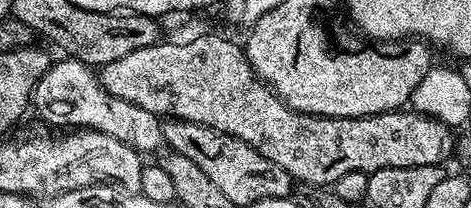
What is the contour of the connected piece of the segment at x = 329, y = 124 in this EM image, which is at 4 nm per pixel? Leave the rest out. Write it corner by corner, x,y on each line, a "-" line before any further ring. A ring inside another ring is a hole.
203,34
188,42
157,41
104,64
98,75
105,92
118,96
120,100
129,100
129,104
137,104
137,108
145,108
145,112
153,112
160,119
189,120
193,124
217,128
217,132
225,132
229,136
237,136
237,140
245,140
245,144
257,148
265,160
273,160
277,168
285,168
296,183
308,182
331,188
349,172
365,172
368,175
381,168
438,166
444,161
442,158
453,154
452,127
423,114
392,112
360,118
322,118
320,114
302,114
289,108
266,82
256,76
247,59
246,49
219,34

